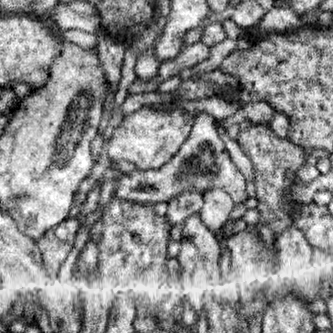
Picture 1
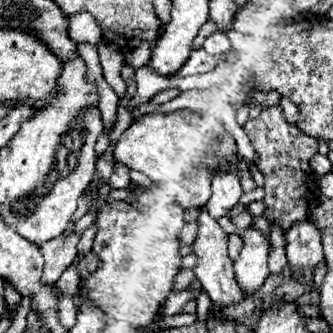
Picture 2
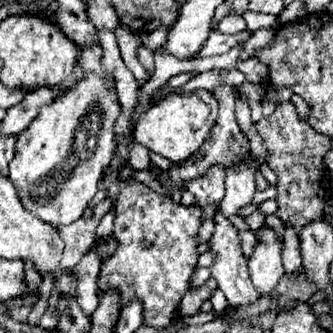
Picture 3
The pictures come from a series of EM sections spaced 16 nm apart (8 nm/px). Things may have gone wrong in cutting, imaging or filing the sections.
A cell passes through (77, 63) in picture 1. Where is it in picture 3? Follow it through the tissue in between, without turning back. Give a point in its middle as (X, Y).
(59, 160)

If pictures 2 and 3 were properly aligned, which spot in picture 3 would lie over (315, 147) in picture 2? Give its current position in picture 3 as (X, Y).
(328, 145)

